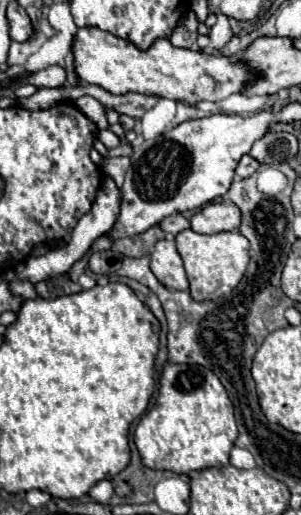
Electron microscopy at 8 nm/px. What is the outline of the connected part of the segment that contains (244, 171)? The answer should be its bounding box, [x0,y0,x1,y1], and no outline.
[237,155,259,177]

